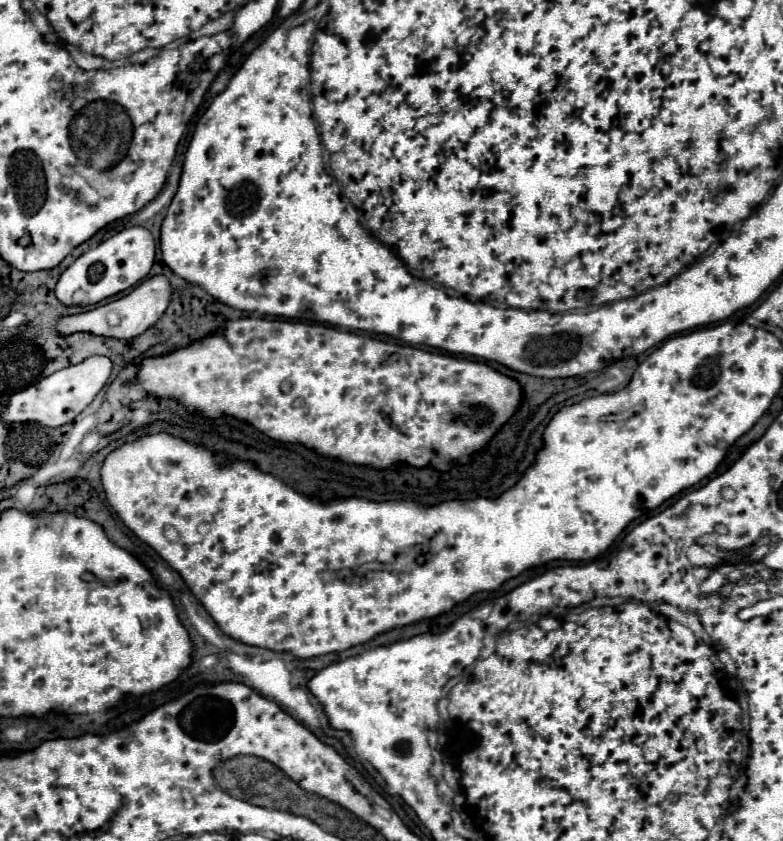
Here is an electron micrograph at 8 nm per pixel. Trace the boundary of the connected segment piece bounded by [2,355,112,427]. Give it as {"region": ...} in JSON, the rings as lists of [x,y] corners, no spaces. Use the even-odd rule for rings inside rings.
{"region":[[[92,355],[78,365],[64,367],[52,373],[50,377],[44,377],[36,385],[30,385],[28,389],[12,395],[10,403],[4,407],[2,417],[6,423],[38,421],[40,425],[48,427],[60,427],[64,423],[70,423],[86,405],[92,403],[98,391],[106,385],[110,373],[112,373],[112,361],[104,355]]]}

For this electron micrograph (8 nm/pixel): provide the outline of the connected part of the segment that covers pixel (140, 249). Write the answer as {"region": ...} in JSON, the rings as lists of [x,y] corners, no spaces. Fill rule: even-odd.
{"region":[[[128,227],[100,243],[96,249],[82,253],[58,279],[56,297],[64,305],[96,305],[116,293],[122,293],[142,281],[154,265],[154,237],[144,227]]]}

